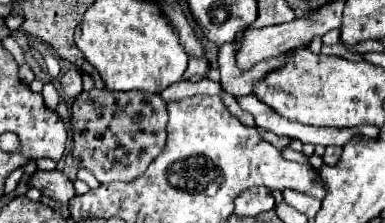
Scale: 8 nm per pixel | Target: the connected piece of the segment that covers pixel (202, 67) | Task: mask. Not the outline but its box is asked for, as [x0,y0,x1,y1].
[184,56,210,80]

